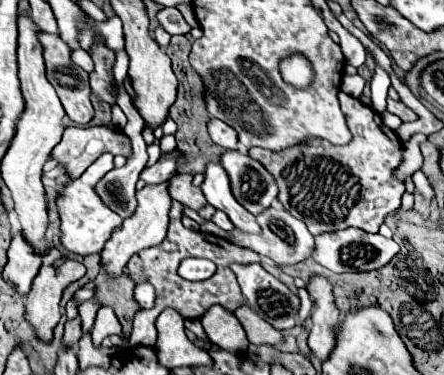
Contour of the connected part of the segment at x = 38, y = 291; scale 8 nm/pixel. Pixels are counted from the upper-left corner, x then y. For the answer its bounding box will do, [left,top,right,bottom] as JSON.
[25,248,85,340]

